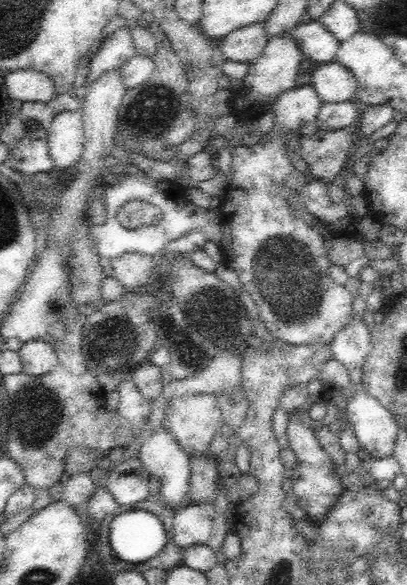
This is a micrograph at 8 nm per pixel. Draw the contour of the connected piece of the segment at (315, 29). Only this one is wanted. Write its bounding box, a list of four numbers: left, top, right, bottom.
[290,19,340,62]

